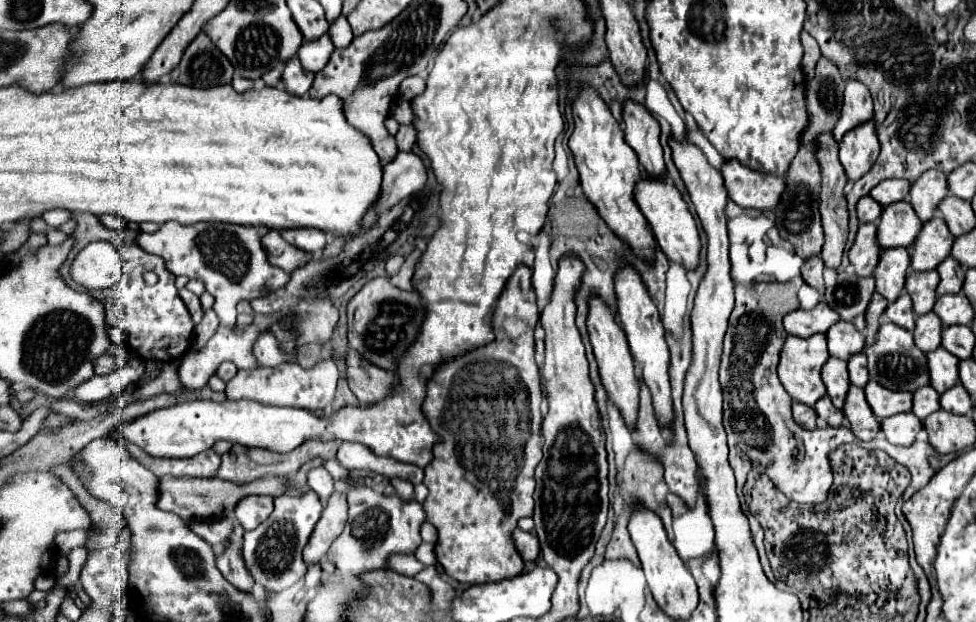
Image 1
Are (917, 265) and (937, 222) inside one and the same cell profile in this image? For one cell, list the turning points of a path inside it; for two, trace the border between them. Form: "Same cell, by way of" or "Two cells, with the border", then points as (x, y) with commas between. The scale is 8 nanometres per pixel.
Same cell, by way of (917, 257)

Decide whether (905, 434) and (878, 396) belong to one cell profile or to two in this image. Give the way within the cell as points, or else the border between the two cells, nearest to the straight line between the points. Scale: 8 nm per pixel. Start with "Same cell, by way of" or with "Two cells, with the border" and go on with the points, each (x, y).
Two cells, with the border (881, 422), (882, 419), (887, 419), (897, 414), (912, 412)

